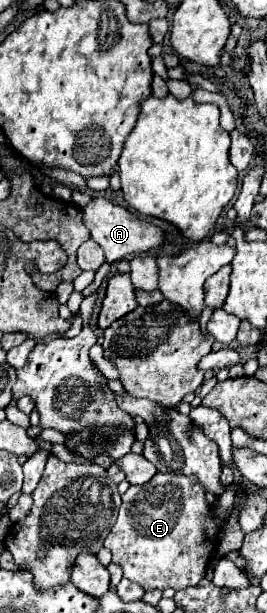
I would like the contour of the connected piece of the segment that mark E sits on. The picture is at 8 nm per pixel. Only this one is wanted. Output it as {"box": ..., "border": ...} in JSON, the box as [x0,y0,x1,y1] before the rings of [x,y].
{"box":[104,473,218,591],"border":[[[156,473],[148,483],[132,485],[122,495],[118,521],[104,547],[112,551],[112,561],[122,567],[124,577],[144,591],[168,587],[178,591],[204,577],[208,559],[216,551],[218,529],[214,507],[206,503],[204,487],[196,477]]]}

